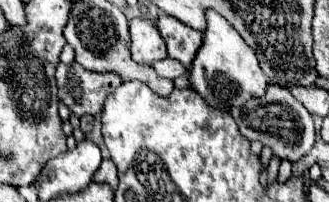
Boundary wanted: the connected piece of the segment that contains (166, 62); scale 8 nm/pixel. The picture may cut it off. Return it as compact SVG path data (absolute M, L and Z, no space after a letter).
M170 57L154 63L154 69L156 69L156 73L158 73L160 77L168 77L168 79L176 79L178 75L182 75L182 73L186 71L178 61L174 61L174 59L170 59Z

